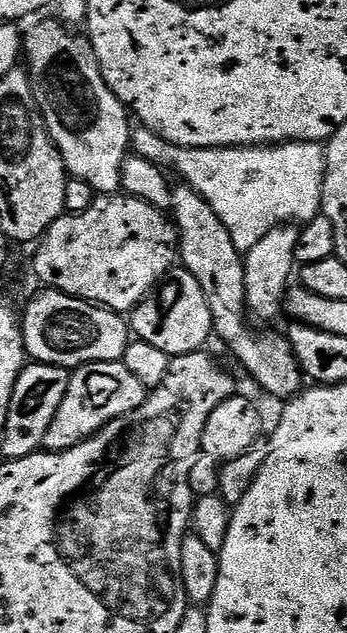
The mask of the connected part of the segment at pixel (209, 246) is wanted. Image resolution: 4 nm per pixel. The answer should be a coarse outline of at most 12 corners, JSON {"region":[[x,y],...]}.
{"region":[[170,193],[181,267],[215,337],[279,402],[304,388],[289,339],[248,319],[244,256],[216,210]]}

